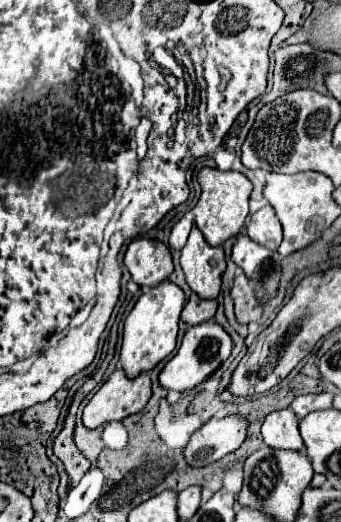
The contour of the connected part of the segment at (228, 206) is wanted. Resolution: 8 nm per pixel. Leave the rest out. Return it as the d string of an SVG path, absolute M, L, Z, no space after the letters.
M203 167L199 171L197 181L201 185L201 197L199 197L197 205L173 225L171 237L169 237L169 247L173 247L173 249L181 249L185 245L185 241L189 237L189 229L193 225L199 227L199 231L203 233L203 237L209 245L223 245L227 239L235 237L241 231L241 227L245 225L245 219L249 215L249 195L251 195L253 185L243 173Z

